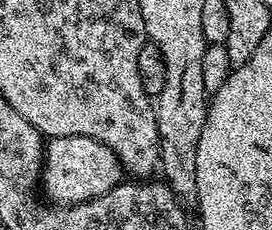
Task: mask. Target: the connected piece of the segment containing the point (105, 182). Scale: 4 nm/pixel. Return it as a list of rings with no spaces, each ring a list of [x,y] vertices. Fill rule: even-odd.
[[[63,136],[50,138],[45,144],[45,164],[41,167],[40,185],[43,194],[54,207],[68,208],[81,202],[103,198],[107,192],[120,186],[123,181],[121,161],[99,140],[87,136]]]

